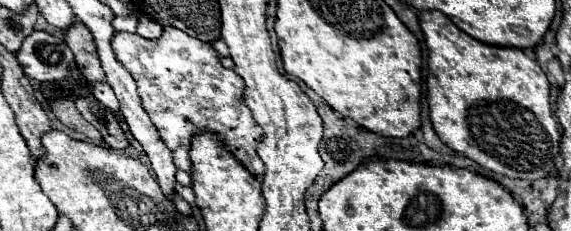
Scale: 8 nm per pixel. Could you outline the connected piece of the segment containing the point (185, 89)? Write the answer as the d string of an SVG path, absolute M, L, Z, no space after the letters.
M163 28L163 36L157 40L145 40L139 34L129 34L129 32L117 32L111 40L113 52L117 54L119 62L129 70L133 80L137 82L137 92L141 98L141 104L145 112L149 114L151 122L155 124L159 138L167 144L167 148L173 152L175 166L189 172L191 170L191 160L189 160L189 148L191 148L191 138L199 128L213 128L219 138L227 144L227 148L239 158L239 162L251 170L255 176L263 174L263 162L257 156L257 144L261 142L261 126L253 120L249 106L243 100L243 82L241 78L233 72L221 66L217 52L213 50L211 44L201 42L199 38L193 38L177 28Z

